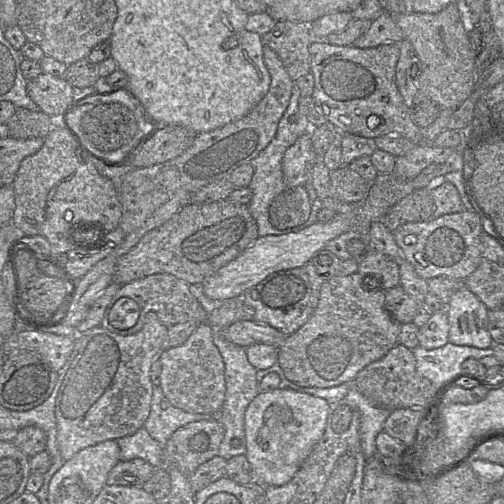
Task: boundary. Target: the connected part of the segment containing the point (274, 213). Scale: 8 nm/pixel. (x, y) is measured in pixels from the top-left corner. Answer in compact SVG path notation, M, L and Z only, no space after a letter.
M304 185L287 187L269 207L270 223L279 230L303 224L309 217L311 204Z

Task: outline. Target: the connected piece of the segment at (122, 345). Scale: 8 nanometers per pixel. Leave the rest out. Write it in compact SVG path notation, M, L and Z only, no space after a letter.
M149 312L142 328L134 334L119 335L98 326L76 336L74 348L78 354L66 373L55 402L57 443L65 462L86 447L132 435L144 426L153 398L150 369L152 362L162 352L168 329L155 313Z

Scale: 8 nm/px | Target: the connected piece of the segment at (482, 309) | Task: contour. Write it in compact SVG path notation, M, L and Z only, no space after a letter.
M467 286L456 291L445 307L449 342L480 349L493 347L488 331L488 308Z

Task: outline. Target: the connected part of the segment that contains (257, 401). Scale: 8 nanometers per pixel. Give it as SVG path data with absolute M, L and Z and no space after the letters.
M278 388L270 392L260 391L245 412L245 456L252 466L255 481L264 486L281 486L290 481L321 439L326 428L328 412L329 403L320 397L288 388Z

